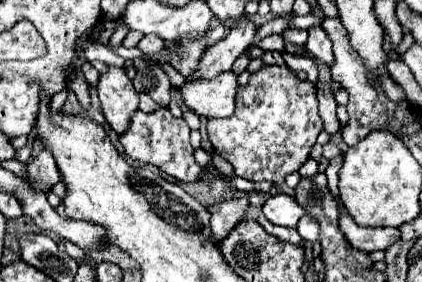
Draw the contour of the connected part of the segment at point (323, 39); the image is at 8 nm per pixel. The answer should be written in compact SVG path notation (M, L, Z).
M311 26L307 28L309 38L305 42L305 48L317 58L323 60L327 66L333 64L333 50L331 50L331 40L327 38L327 32L321 26Z

